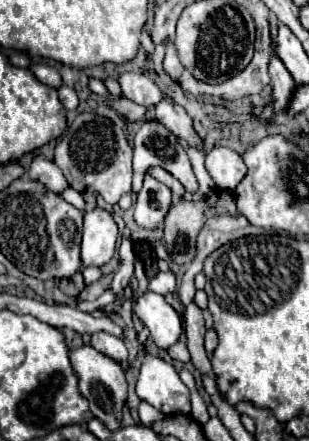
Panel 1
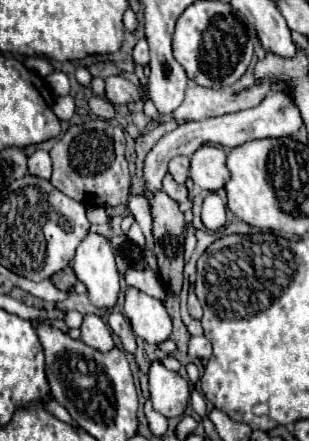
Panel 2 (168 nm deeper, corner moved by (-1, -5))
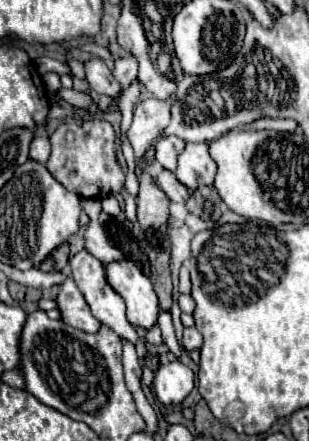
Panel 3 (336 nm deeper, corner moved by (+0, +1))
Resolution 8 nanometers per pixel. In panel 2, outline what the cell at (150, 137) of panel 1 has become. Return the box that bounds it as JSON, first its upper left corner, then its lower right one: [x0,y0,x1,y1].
[169,156,189,184]

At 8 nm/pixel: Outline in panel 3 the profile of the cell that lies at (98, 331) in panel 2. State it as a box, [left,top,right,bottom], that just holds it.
[56,278,100,332]

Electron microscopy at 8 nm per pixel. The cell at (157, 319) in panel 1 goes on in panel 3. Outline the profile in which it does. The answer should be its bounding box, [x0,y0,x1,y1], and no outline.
[104,258,158,328]

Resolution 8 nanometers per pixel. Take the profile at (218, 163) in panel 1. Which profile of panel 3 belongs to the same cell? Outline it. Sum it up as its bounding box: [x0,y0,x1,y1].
[174,142,216,190]

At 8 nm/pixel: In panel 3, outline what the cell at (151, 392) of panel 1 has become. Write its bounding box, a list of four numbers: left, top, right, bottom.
[154,360,194,406]

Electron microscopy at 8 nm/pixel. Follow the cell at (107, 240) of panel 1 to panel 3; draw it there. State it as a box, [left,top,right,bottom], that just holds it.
[70,250,159,363]

